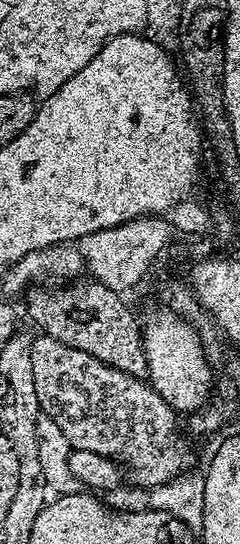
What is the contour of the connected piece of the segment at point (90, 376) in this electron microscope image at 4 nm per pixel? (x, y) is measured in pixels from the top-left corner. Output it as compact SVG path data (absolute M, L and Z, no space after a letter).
M39 336L30 342L29 364L34 368L34 384L32 389L36 395L39 409L49 414L62 428L62 436L72 445L73 450L86 449L98 453L99 456L111 458L126 471L126 478L136 486L151 488L174 481L181 474L193 469L196 454L188 447L186 439L180 435L176 427L177 411L172 409L166 400L147 381L130 376L113 366L107 366L102 360L82 352L78 348L70 348L58 340L47 336Z

